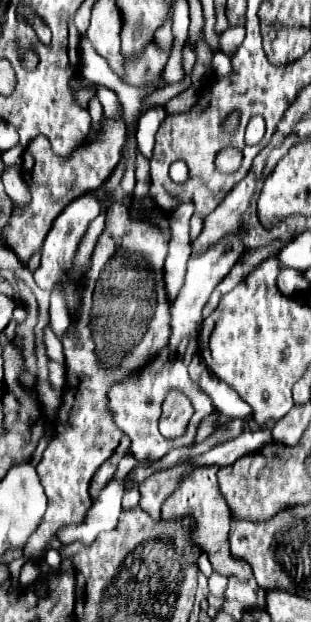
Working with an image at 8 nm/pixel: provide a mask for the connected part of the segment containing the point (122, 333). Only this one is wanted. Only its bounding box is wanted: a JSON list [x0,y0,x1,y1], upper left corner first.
[25,203,171,557]

